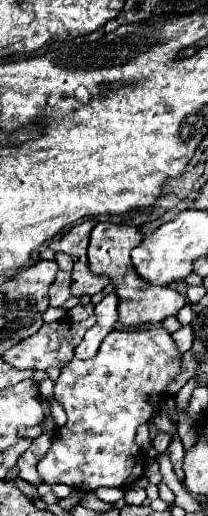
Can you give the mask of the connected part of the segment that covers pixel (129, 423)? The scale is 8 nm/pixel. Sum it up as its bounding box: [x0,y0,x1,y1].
[37,325,183,491]

